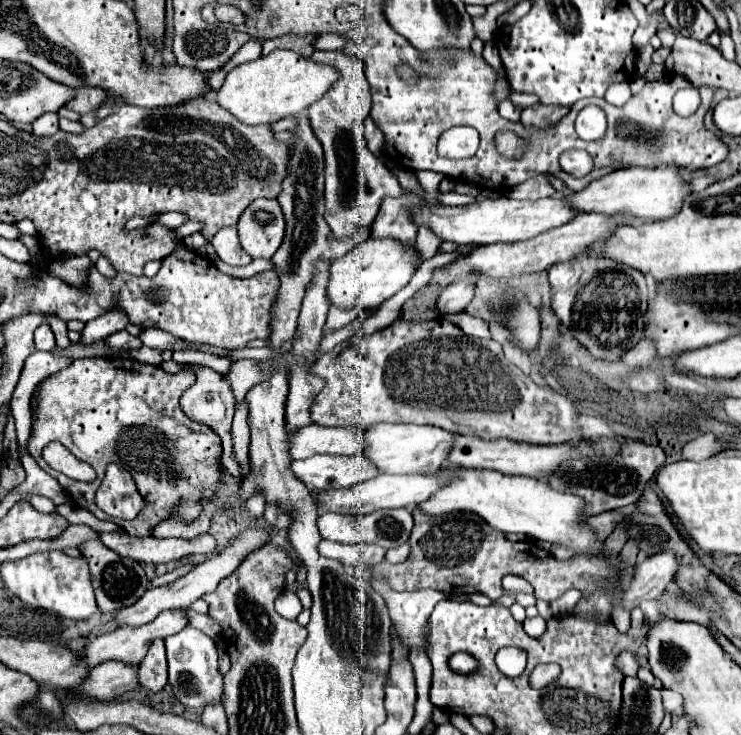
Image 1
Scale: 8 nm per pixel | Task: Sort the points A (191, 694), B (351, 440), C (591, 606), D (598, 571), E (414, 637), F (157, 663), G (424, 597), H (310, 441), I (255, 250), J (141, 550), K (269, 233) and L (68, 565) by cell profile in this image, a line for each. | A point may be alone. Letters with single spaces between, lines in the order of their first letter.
A
B H
C D
E G
F
I K
J
L

